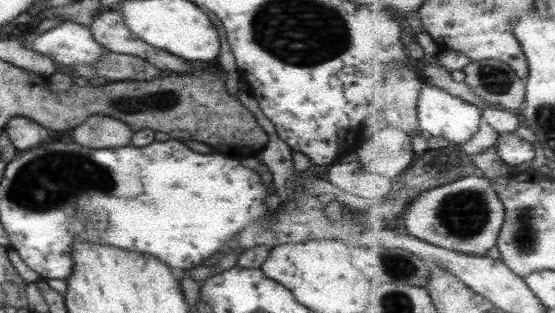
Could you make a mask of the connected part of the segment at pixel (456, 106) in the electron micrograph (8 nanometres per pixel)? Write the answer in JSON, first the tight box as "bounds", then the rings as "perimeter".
{"bounds":[418,82,484,145],"perimeter":[[[424,82],[418,100],[418,119],[423,134],[427,137],[442,136],[453,145],[459,145],[469,142],[479,132],[484,116],[482,110],[467,99],[449,94],[449,91],[438,85]]]}

